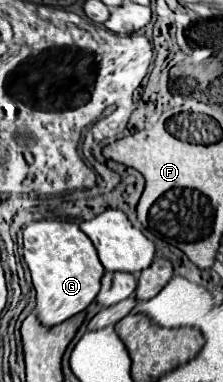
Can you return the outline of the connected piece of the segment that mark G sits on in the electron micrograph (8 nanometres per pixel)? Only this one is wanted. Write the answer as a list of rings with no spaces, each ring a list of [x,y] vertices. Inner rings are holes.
[[[39,220],[23,230],[25,262],[31,270],[37,292],[37,316],[41,324],[55,326],[63,320],[83,312],[97,296],[99,282],[105,272],[97,260],[97,250],[75,222]]]

